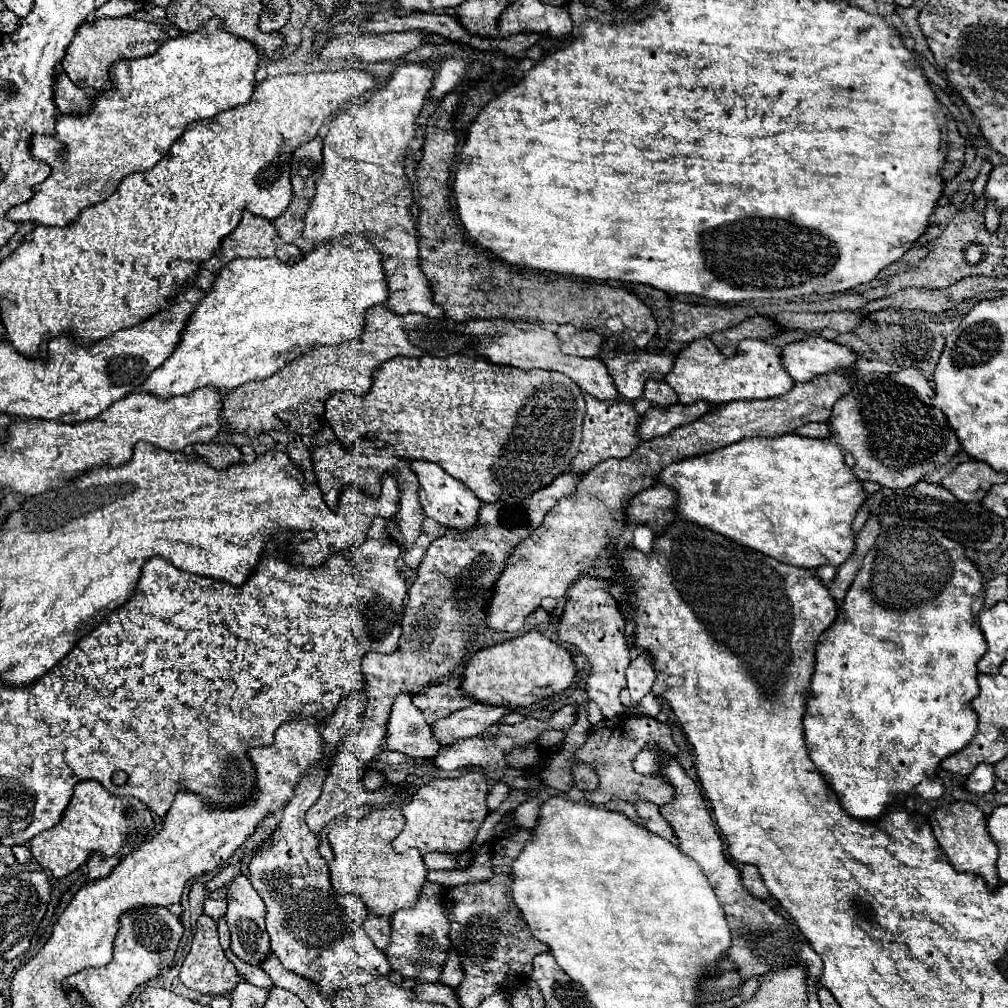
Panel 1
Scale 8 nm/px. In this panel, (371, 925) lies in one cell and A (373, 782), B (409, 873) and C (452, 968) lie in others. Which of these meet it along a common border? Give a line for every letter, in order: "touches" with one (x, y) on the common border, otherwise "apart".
A: apart
B: touches (379, 914)
C: apart

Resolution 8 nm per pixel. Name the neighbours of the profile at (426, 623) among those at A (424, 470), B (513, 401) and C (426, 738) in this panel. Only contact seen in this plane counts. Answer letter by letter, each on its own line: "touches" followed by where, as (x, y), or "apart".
A: touches (472, 525)
B: touches (528, 495)
C: touches (387, 726)

